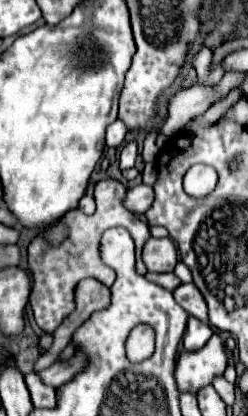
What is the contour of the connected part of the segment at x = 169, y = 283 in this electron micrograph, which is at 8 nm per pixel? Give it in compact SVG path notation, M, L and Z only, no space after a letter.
M148 272L146 274L146 278L150 280L150 282L154 282L154 284L158 284L158 286L162 286L162 288L166 288L166 290L176 290L176 286L180 286L182 282L174 276L174 274L152 274L152 272Z

